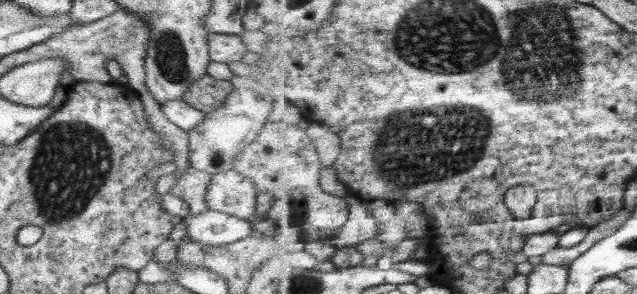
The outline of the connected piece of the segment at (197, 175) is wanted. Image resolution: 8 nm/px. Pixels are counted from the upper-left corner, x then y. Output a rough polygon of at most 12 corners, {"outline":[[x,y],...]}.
{"outline":[[190,167],[169,193],[187,201],[190,215],[210,210],[212,176]]}

